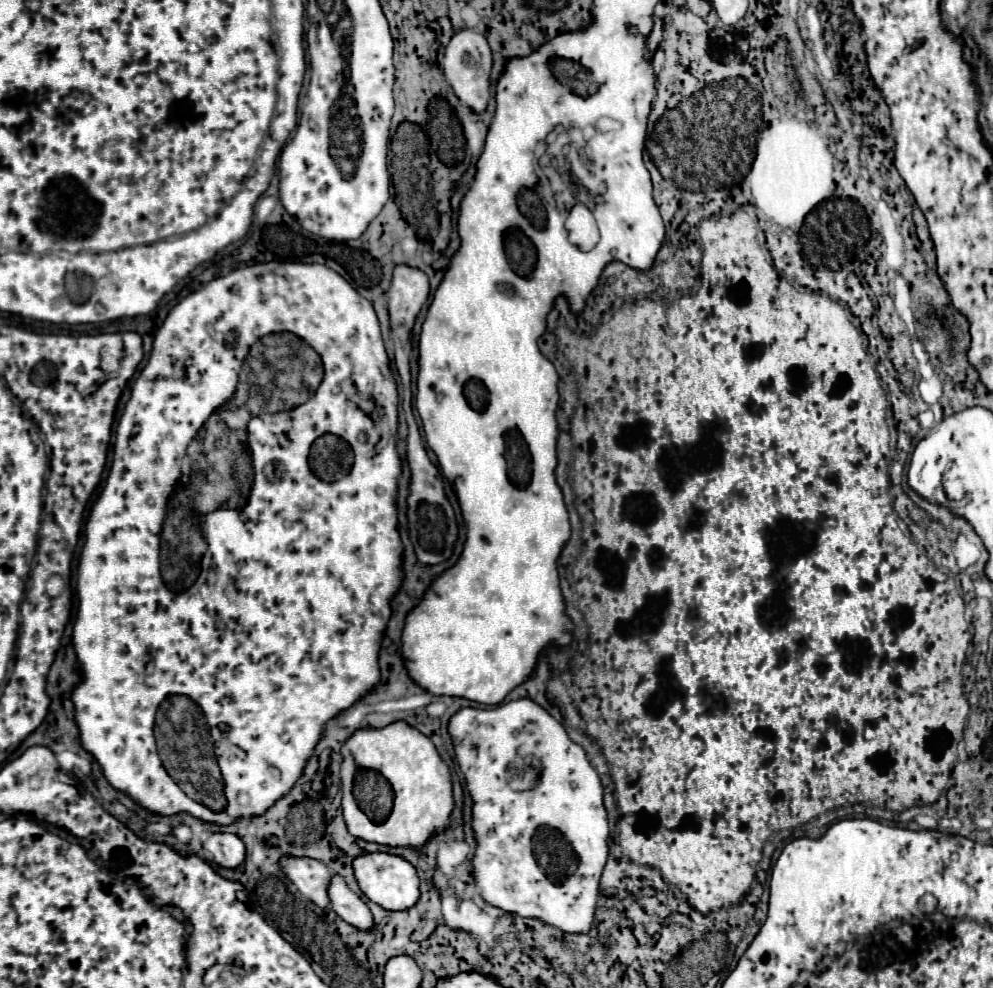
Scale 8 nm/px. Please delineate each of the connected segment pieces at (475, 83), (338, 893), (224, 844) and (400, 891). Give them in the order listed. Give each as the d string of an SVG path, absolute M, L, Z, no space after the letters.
M461 30L457 32L449 46L445 48L445 64L443 72L451 88L455 90L457 98L471 108L475 114L483 114L487 110L489 98L491 98L491 68L493 68L493 56L489 50L489 44L483 34L477 30Z
M333 876L329 898L331 898L331 910L335 910L347 924L363 932L373 930L375 922L373 922L371 910L365 906L365 902L355 892L347 888L343 878Z
M211 834L203 848L213 854L215 864L221 868L235 870L245 862L245 846L233 834Z
M367 854L363 858L355 858L353 862L353 870L355 870L355 878L357 884L361 888L361 892L375 904L379 904L385 910L391 912L401 912L401 910L409 910L419 902L419 876L415 872L415 868L405 862L399 856L391 856L391 854Z

